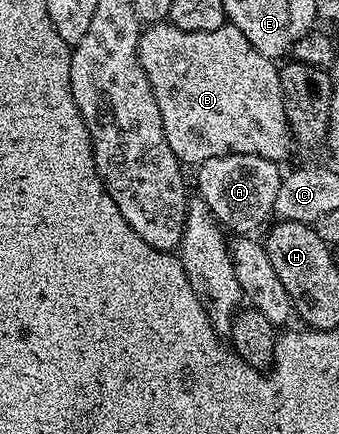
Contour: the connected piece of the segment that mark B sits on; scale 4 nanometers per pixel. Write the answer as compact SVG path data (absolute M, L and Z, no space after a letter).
M169 21L152 23L142 28L139 60L141 69L145 69L145 77L149 77L149 85L155 90L165 141L180 164L198 165L207 158L230 153L256 154L278 164L293 151L291 128L287 126L279 84L279 67L254 51L237 28L224 25L205 33L193 33L177 29Z

